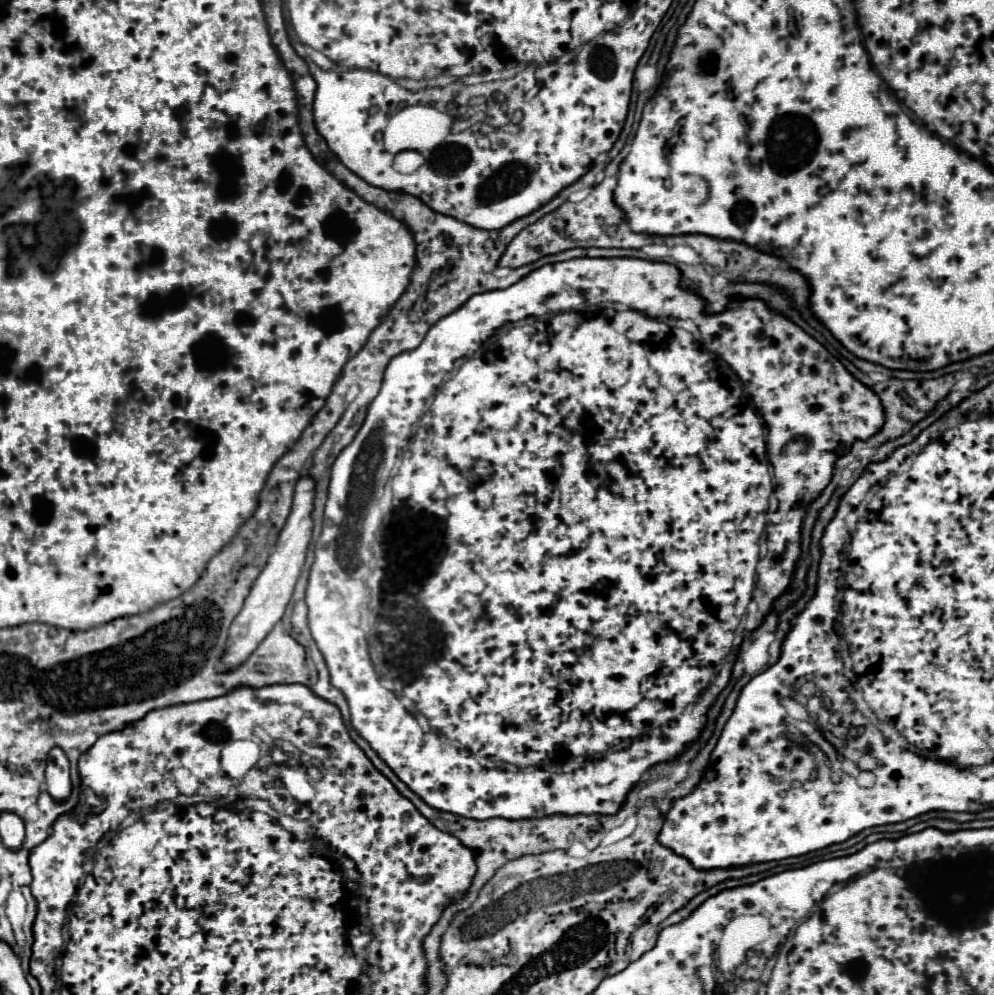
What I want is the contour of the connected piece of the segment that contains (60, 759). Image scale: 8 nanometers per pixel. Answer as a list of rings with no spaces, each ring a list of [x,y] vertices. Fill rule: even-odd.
[[[54,747],[48,755],[46,767],[46,791],[56,803],[64,803],[72,793],[72,781],[68,771],[68,759],[62,749]]]

